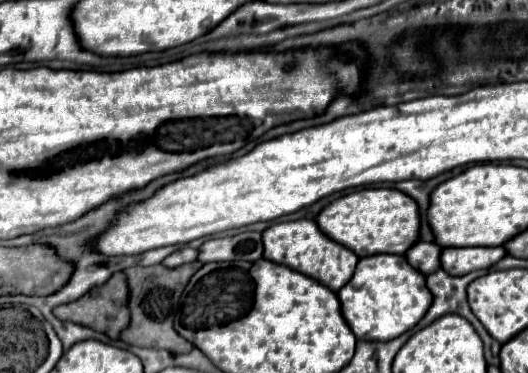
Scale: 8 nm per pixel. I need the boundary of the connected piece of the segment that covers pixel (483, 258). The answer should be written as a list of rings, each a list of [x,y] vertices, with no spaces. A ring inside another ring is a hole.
[[[447,247],[441,253],[441,267],[451,275],[467,275],[477,269],[489,269],[507,255],[505,247]]]

